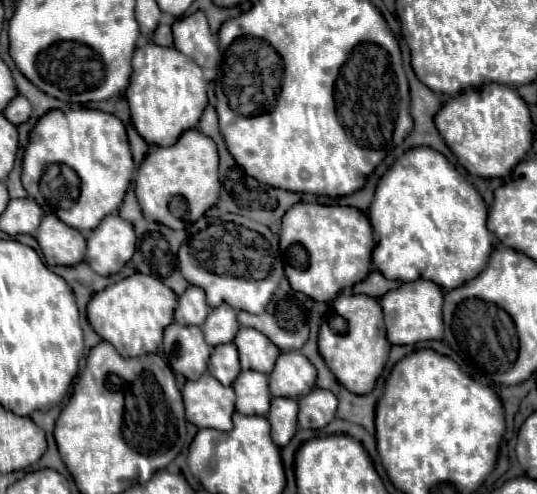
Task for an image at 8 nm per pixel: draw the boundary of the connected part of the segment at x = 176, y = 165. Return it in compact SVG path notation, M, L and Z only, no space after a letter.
M196 128L186 130L174 146L152 146L136 172L136 198L146 218L182 230L212 208L220 194L216 142Z

